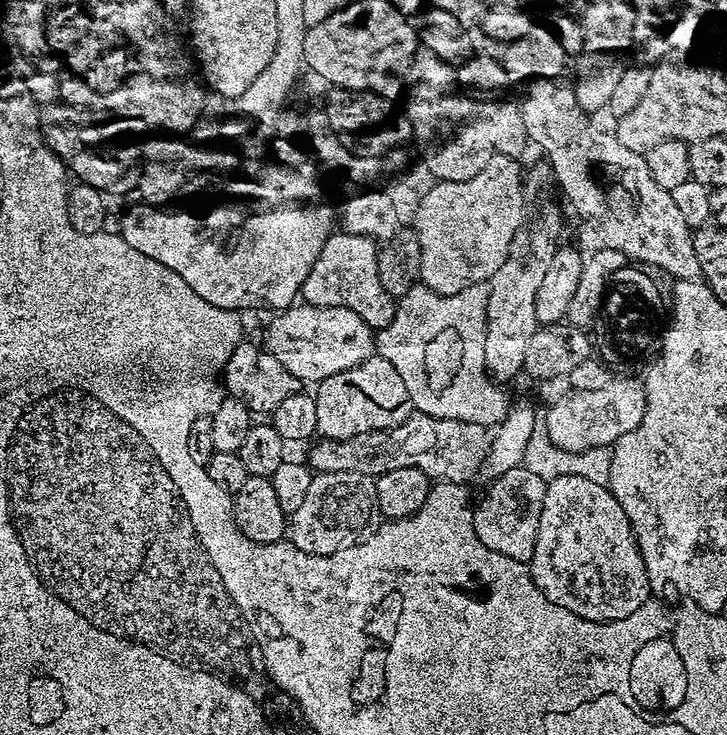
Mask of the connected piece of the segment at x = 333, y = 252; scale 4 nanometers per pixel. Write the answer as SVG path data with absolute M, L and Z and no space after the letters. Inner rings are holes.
M345 230L333 231L316 256L316 260L310 266L308 277L300 285L299 295L313 308L349 308L357 312L366 321L369 328L373 330L383 328L390 319L390 313L394 308L394 300L379 282L376 273L377 249L377 241L370 237L359 236Z

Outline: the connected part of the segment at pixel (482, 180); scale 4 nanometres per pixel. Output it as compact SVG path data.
M495 156L474 174L462 182L441 180L418 202L414 231L421 246L421 272L419 279L425 288L443 296L458 294L471 284L484 284L491 280L494 270L502 266L508 257L508 243L514 238L522 223L520 196L522 197L522 168L511 156Z

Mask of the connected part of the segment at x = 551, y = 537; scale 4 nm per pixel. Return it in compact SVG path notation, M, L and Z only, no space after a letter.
M559 476L547 481L542 518L538 518L538 538L534 542L534 554L527 565L538 590L542 590L542 594L546 594L554 606L562 606L562 610L570 610L570 614L578 614L578 618L599 624L634 614L634 610L638 610L638 606L650 598L650 568L642 562L630 518L626 518L626 510L618 506L618 498L614 498L607 484L590 482L590 478Z

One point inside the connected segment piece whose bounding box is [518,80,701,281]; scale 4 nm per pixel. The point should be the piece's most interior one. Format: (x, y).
(608, 185)

